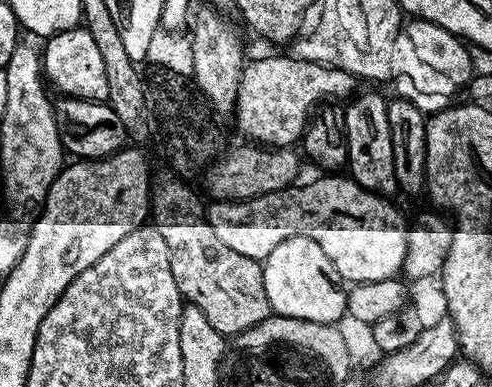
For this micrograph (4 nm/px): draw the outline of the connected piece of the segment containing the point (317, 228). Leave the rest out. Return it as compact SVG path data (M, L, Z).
M320 176L322 177L309 185L296 183L287 189L270 191L266 195L258 195L245 201L216 201L212 206L207 206L206 220L218 239L226 243L231 250L261 263L270 255L270 251L274 251L274 247L278 247L278 243L291 237L305 237L314 239L314 243L322 247L326 259L334 263L334 271L338 271L338 275L345 282L381 281L396 277L404 268L408 231L403 224L400 226L400 221L388 202L391 200L385 199L381 194L366 191L352 180L351 176Z

